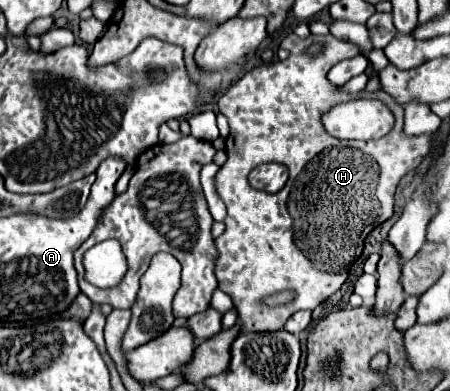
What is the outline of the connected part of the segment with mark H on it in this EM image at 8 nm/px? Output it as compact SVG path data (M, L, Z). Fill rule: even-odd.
M287 34L281 42L285 50L289 50L287 60L269 62L255 66L247 74L243 74L221 98L219 110L229 118L231 134L225 142L227 162L219 168L215 176L215 188L221 200L227 206L225 232L215 238L215 248L219 252L215 260L215 276L219 288L231 296L233 306L239 314L241 330L245 332L269 332L281 330L289 316L299 310L313 310L331 294L335 294L343 282L347 280L351 264L361 256L363 242L367 234L393 216L395 208L395 190L401 178L415 170L421 160L431 150L431 134L425 136L405 136L403 134L403 106L397 104L387 92L343 92L339 86L327 80L327 72L339 62L361 54L361 50L345 40L327 36L299 38L297 34ZM313 42L323 42L327 46L319 56L307 56L305 50ZM369 96L387 102L387 106L395 114L395 128L387 134L387 138L373 142L353 142L353 140L337 140L329 136L321 126L321 112L327 112L331 106L347 102L351 98ZM265 162L279 162L289 168L289 180L279 192L263 192L255 190L249 184L249 172ZM277 292L293 292L295 298L281 306L267 306L265 298Z

